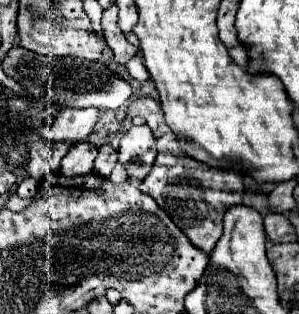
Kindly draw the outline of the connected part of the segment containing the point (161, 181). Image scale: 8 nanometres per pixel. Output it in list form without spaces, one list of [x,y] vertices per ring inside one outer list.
[[[150,96],[134,98],[128,104],[126,116],[128,118],[142,116],[146,120],[146,124],[150,126],[150,130],[156,138],[156,146],[158,146],[156,162],[154,162],[150,174],[144,178],[140,190],[150,194],[160,204],[160,208],[170,214],[174,224],[190,238],[190,242],[196,248],[200,248],[204,252],[212,252],[214,244],[218,242],[218,238],[222,234],[224,210],[232,204],[242,204],[244,174],[240,170],[236,172],[236,170],[224,170],[224,168],[210,168],[210,166],[186,156],[178,146],[178,138],[174,136],[174,132],[170,132],[170,126],[164,122],[158,100],[150,98]]]

